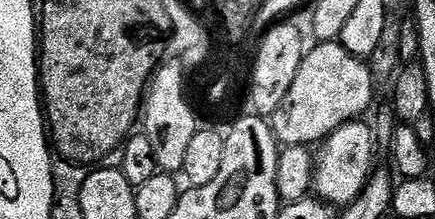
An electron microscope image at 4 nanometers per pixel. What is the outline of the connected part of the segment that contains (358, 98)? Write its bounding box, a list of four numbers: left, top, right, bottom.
[270,41,377,147]

